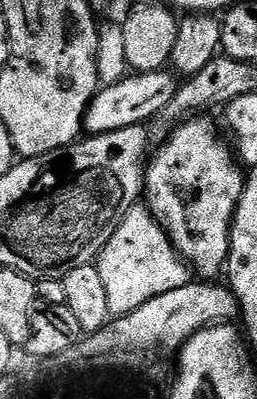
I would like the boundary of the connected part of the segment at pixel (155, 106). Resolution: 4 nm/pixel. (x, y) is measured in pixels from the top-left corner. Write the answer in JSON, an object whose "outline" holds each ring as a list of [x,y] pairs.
{"outline":[[[169,70],[143,71],[127,74],[127,79],[114,83],[111,87],[103,86],[86,109],[84,127],[90,135],[112,133],[116,129],[141,127],[149,124],[150,118],[161,116],[163,109],[172,101],[180,86],[179,80]]]}

